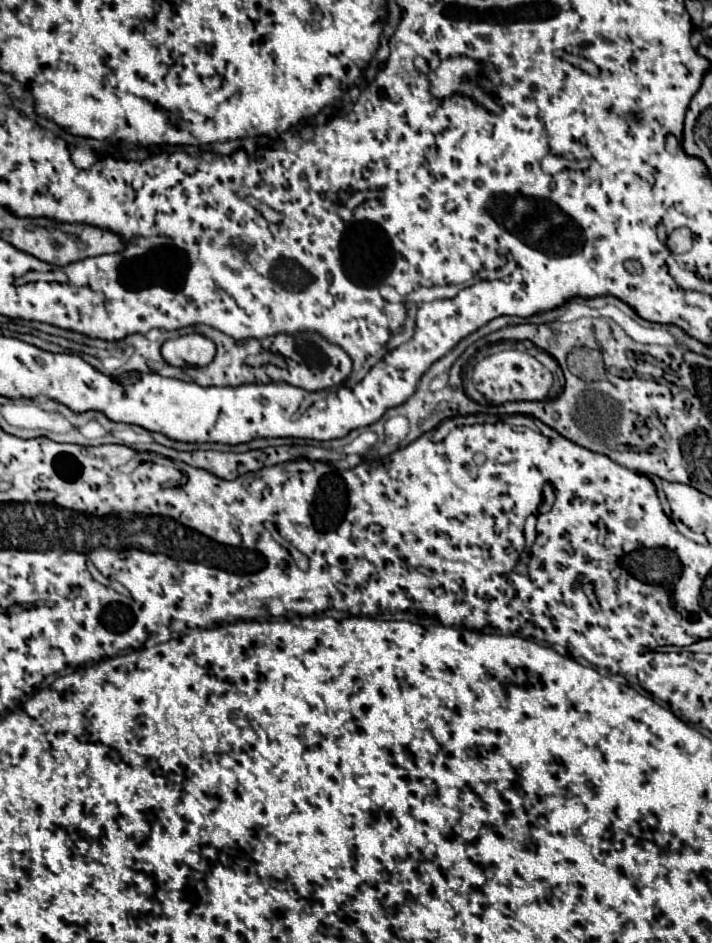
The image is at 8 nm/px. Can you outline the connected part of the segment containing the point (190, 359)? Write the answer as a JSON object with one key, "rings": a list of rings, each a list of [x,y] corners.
{"rings":[[[200,333],[168,339],[162,345],[162,357],[174,367],[202,367],[214,359],[214,341]]]}

